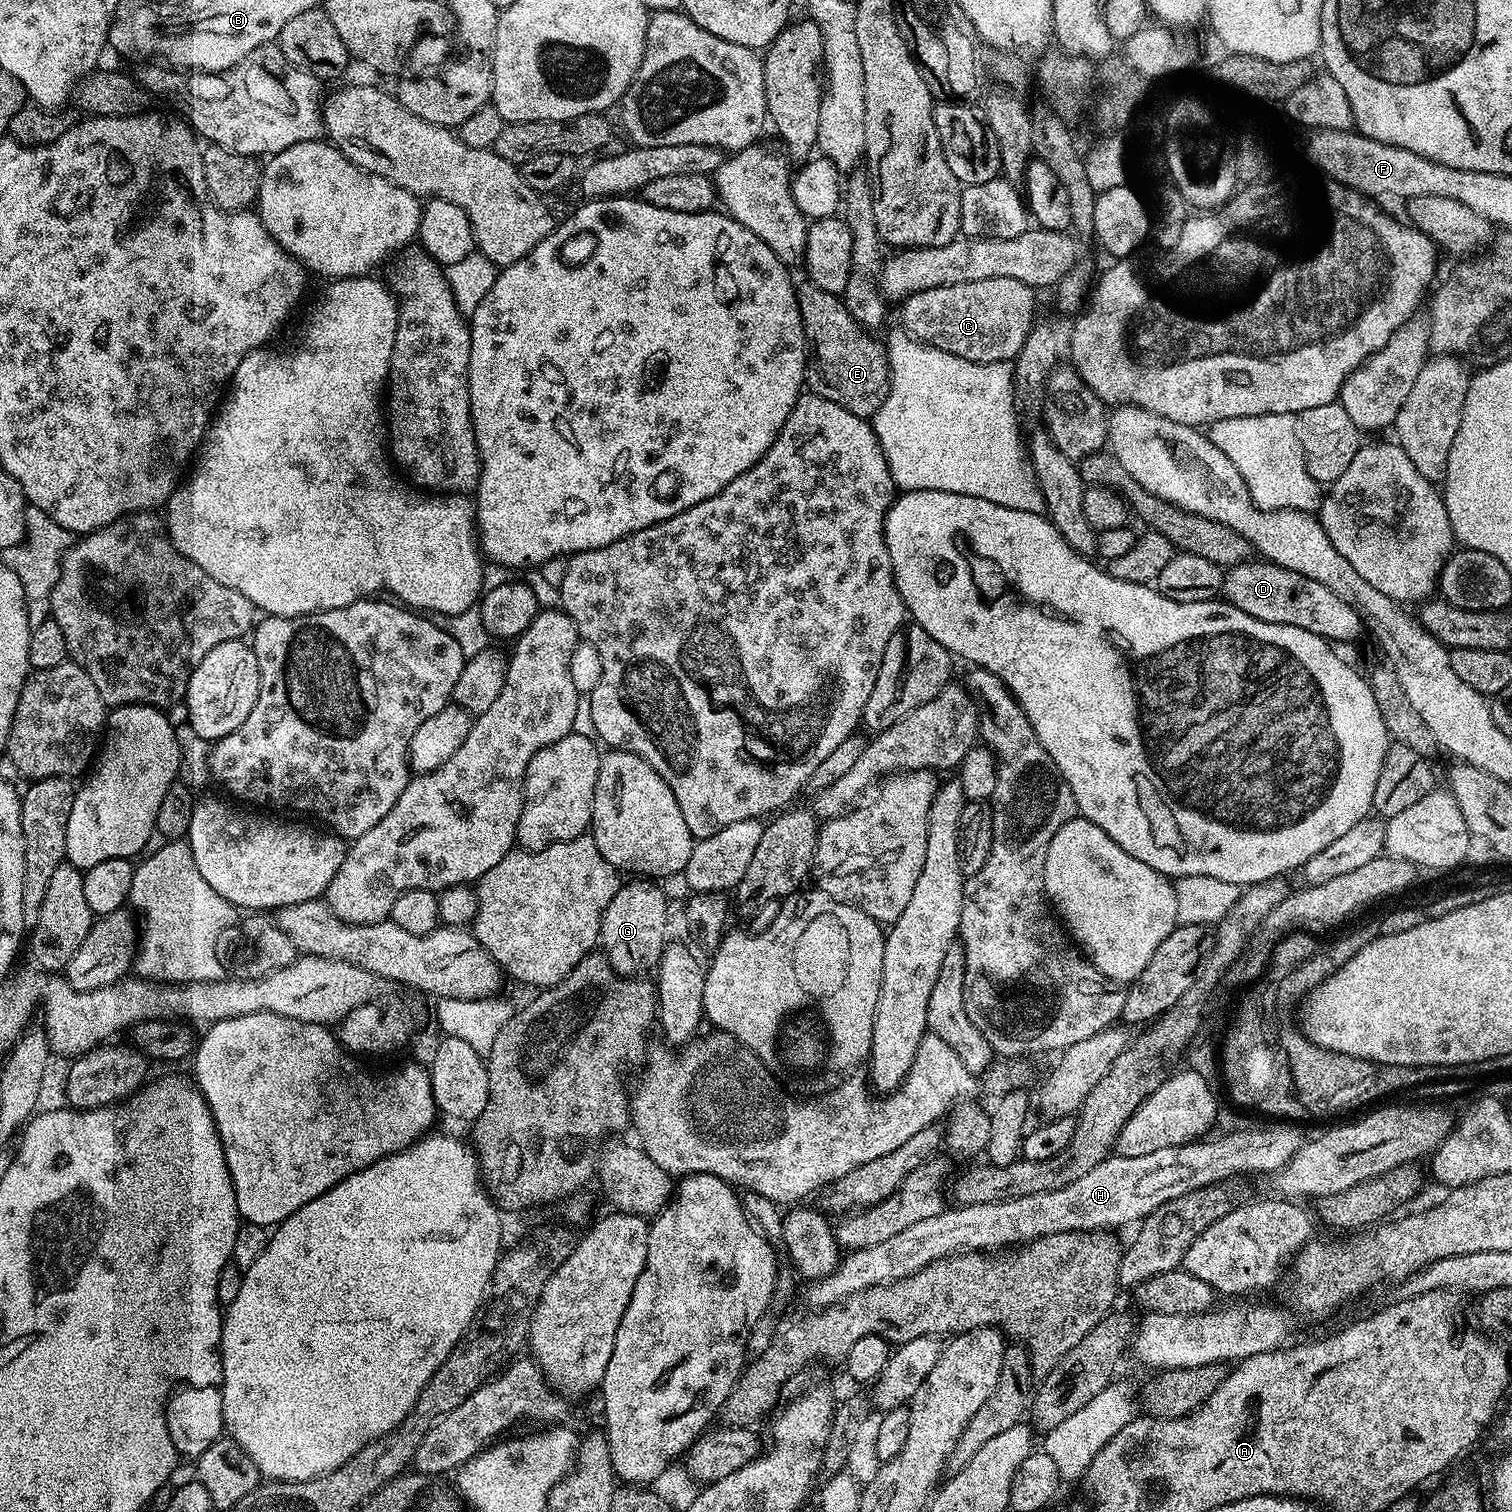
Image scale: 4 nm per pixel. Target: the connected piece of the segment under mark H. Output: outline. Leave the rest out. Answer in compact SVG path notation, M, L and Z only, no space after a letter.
M1277 1124L1270 1128L1254 1128L1252 1130L1236 1130L1216 1140L1192 1141L1187 1144L1161 1148L1135 1158L1122 1157L1117 1154L1108 1156L1093 1170L1082 1178L1064 1186L1061 1190L1050 1190L1045 1193L1026 1194L1023 1198L1003 1200L1000 1203L979 1203L975 1206L952 1206L945 1208L942 1214L936 1214L916 1225L909 1226L899 1234L886 1238L877 1246L858 1248L849 1251L830 1275L811 1281L807 1287L806 1300L819 1310L838 1304L854 1293L876 1285L893 1284L902 1278L913 1276L934 1261L945 1260L953 1255L965 1252L989 1251L1008 1244L1021 1245L1025 1242L1039 1240L1042 1236L1053 1236L1054 1233L1116 1230L1118 1226L1135 1225L1143 1221L1152 1212L1164 1207L1168 1201L1181 1197L1182 1194L1196 1191L1212 1185L1223 1183L1224 1179L1246 1172L1268 1172L1275 1174L1288 1164L1290 1158L1302 1147L1304 1138L1295 1132L1293 1125Z

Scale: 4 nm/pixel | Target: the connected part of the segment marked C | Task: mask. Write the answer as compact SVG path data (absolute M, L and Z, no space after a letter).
M982 278L978 282L947 284L915 292L906 297L899 305L901 320L899 323L915 340L934 346L938 350L946 350L958 358L966 358L975 364L989 364L1003 360L1012 362L1022 350L1037 319L1036 296L1037 293L1030 285L1018 282L1018 278Z

